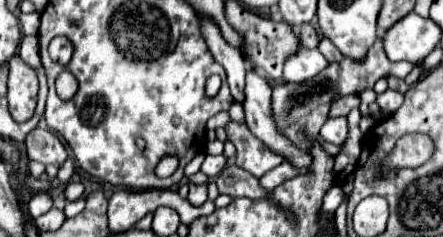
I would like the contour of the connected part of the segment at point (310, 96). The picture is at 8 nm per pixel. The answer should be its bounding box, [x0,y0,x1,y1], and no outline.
[273,39,413,151]

